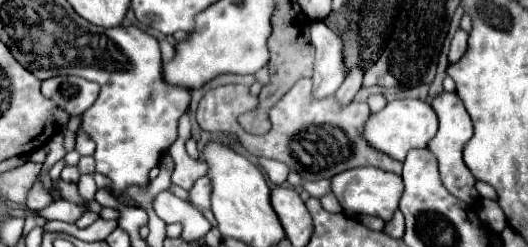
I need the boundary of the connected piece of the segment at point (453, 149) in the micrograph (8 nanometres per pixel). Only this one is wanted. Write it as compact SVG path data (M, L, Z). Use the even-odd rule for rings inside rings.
M443 91L441 95L437 95L431 103L431 107L435 109L437 117L439 117L439 131L437 135L429 141L429 151L437 157L439 161L439 173L441 173L441 181L443 185L461 201L465 201L467 205L475 205L479 201L479 193L475 191L475 177L471 175L471 171L465 167L463 163L463 147L465 143L473 137L473 123L471 117L465 109L465 105L461 103L461 99L455 93L447 93Z

